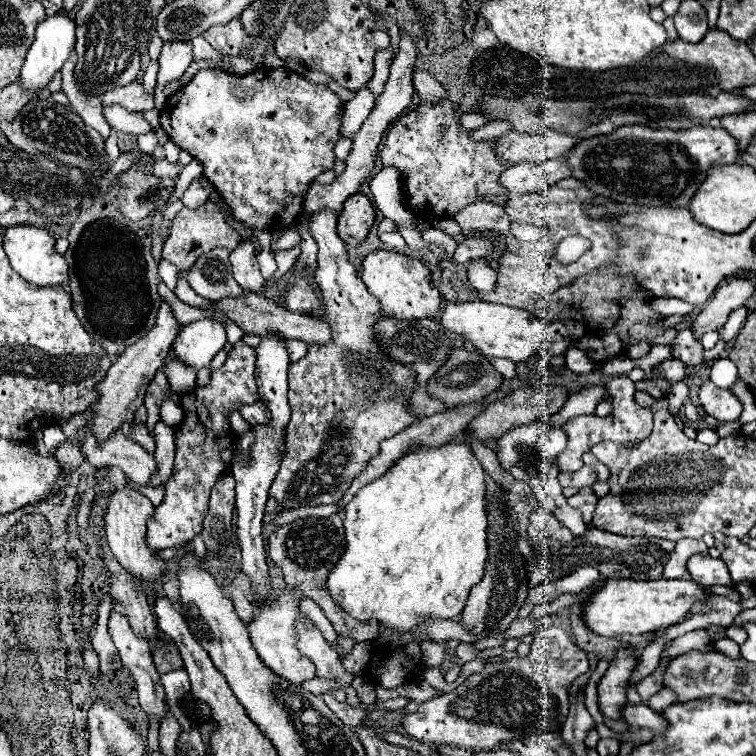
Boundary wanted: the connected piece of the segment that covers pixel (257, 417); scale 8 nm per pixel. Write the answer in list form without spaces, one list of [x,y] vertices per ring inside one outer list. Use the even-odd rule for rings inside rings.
[[[258,400],[258,402],[254,402],[254,404],[244,404],[244,406],[240,406],[240,414],[242,414],[242,418],[244,418],[250,426],[258,426],[258,424],[262,424],[264,420],[268,420],[268,408],[264,406],[262,400]]]

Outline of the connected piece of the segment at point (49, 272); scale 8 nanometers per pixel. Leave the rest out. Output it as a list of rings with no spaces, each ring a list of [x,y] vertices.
[[[10,226],[4,230],[4,250],[12,268],[30,284],[38,286],[64,286],[68,278],[68,264],[62,254],[54,250],[54,238],[48,230],[36,226]]]

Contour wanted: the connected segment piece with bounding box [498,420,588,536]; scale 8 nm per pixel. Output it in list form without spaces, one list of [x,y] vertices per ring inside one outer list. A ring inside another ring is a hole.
[[[538,420],[538,422],[516,426],[516,428],[508,430],[504,436],[500,436],[500,440],[498,440],[498,460],[516,480],[526,482],[536,492],[538,502],[540,502],[542,508],[548,508],[548,502],[556,502],[556,504],[552,504],[554,516],[560,518],[566,524],[566,528],[570,528],[574,536],[582,536],[588,526],[582,522],[580,512],[566,504],[566,496],[562,494],[562,486],[556,480],[556,476],[560,472],[558,464],[556,464],[556,458],[566,448],[566,444],[568,444],[568,436],[566,436],[564,426],[548,428]]]

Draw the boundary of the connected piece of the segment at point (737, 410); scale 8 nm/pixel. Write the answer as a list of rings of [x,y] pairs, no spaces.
[[[710,380],[704,382],[698,394],[700,394],[700,406],[704,408],[704,412],[722,422],[738,420],[744,410],[742,402],[732,392],[714,386]]]

